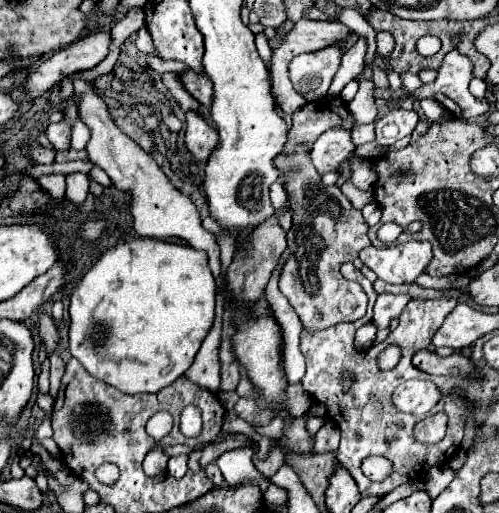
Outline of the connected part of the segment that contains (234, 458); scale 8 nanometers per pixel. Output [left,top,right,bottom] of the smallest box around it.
[218,448,265,486]

